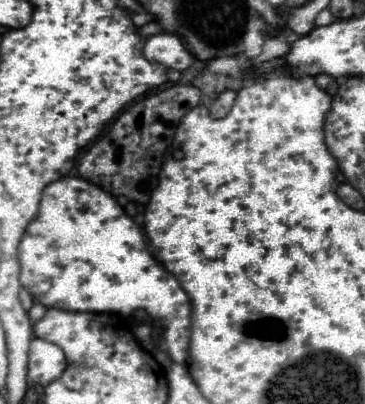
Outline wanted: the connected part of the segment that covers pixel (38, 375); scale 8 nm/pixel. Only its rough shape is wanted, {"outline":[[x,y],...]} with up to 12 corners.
{"outline":[[34,338],[28,378],[46,386],[62,376],[66,358],[56,344]]}

